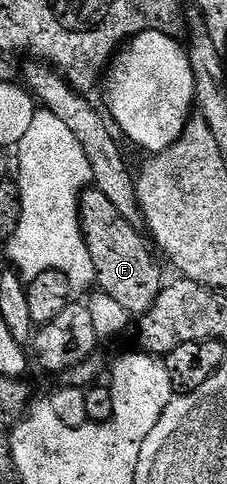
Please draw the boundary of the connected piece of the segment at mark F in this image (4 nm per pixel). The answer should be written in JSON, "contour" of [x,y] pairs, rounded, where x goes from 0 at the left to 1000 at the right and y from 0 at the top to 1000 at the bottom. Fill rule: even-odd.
{"contour":[[[379,388],[357,399],[348,448],[357,486],[374,492],[383,521],[401,521],[401,545],[419,545],[423,589],[445,591],[458,614],[511,620],[577,653],[643,649],[665,628],[683,628],[718,589],[709,550],[674,535],[678,519],[643,486],[524,446],[524,430],[423,388]]]}

